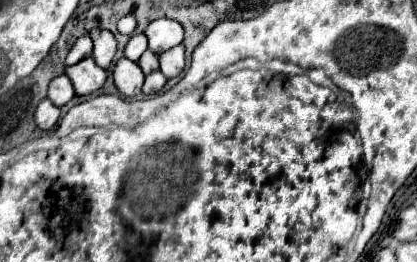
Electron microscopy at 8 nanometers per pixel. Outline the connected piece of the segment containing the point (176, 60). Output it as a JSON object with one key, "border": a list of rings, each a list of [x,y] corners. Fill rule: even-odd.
{"border":[[[176,45],[174,49],[168,49],[166,53],[160,55],[160,69],[162,73],[170,77],[178,77],[186,65],[186,55],[184,55],[184,45]]]}

